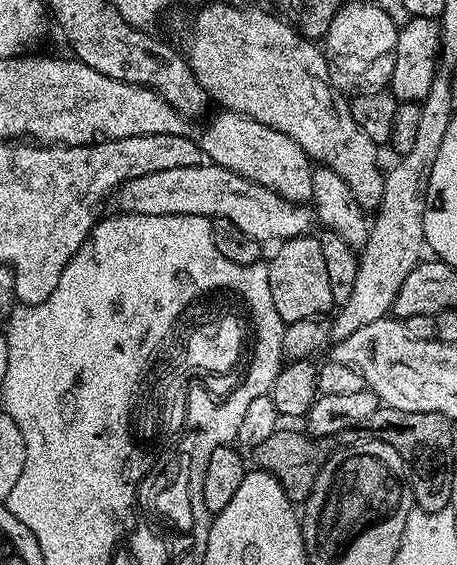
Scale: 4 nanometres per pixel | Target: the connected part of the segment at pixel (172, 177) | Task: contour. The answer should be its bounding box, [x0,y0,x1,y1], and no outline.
[117,161,313,241]

